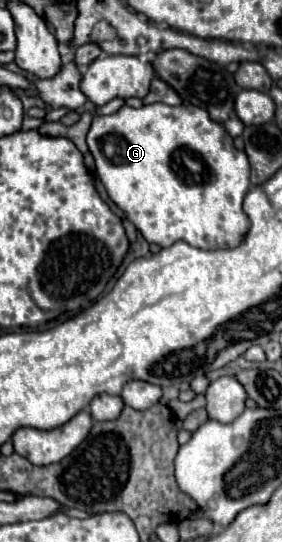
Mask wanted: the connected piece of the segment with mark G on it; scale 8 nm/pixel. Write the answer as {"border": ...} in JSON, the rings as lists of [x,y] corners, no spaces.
{"border":[[[164,103],[142,105],[140,109],[124,105],[116,115],[96,115],[86,143],[108,197],[128,215],[148,243],[170,247],[176,241],[186,241],[194,247],[214,249],[234,247],[246,235],[248,219],[242,211],[242,201],[250,187],[250,165],[246,153],[234,147],[232,137],[204,109],[194,105],[170,107]]]}

